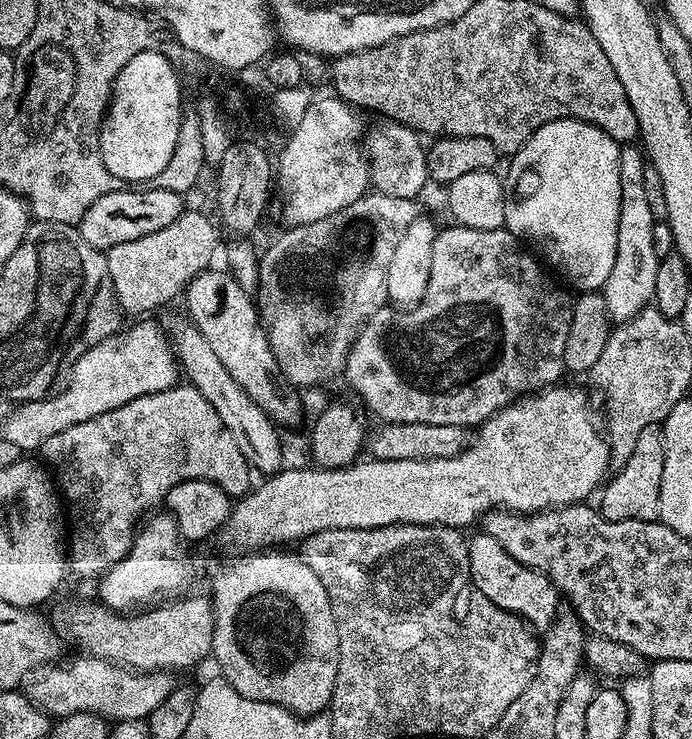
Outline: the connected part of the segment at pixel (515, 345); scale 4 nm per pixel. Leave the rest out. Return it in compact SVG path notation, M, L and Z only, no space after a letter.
M459 226L451 227L441 227L434 238L434 254L430 257L430 282L426 286L426 294L422 298L422 302L407 310L401 310L396 306L385 306L378 309L357 333L357 340L354 341L351 351L348 352L342 373L343 379L348 379L349 386L360 395L365 406L377 416L377 421L386 424L426 422L434 426L458 426L467 429L468 424L473 424L473 426L483 424L498 410L502 410L507 404L514 403L521 396L530 396L533 392L543 392L545 388L559 385L561 383L560 375L565 375L566 338L570 335L573 297L567 296L544 273L545 265L525 247L519 236L515 236L507 228L474 230Z

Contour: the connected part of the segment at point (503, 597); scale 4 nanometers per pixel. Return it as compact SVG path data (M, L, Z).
M477 534L468 540L468 557L470 558L470 574L474 586L494 602L502 610L512 612L515 616L522 617L533 629L546 630L552 625L554 619L554 607L552 599L558 596L557 590L548 578L534 568L522 566L494 538L483 534Z

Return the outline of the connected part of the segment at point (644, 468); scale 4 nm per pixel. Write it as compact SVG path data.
M651 424L642 430L638 442L634 445L634 454L616 470L616 477L609 479L599 493L598 511L610 522L626 522L627 520L659 520L660 491L662 490L662 427Z

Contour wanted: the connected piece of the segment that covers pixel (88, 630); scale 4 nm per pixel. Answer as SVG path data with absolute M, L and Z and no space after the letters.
M207 595L187 596L165 606L149 607L139 614L117 614L99 602L60 604L50 615L50 623L61 641L68 643L69 640L74 647L80 648L76 650L97 656L99 660L109 660L138 672L192 668L212 655L214 609Z

